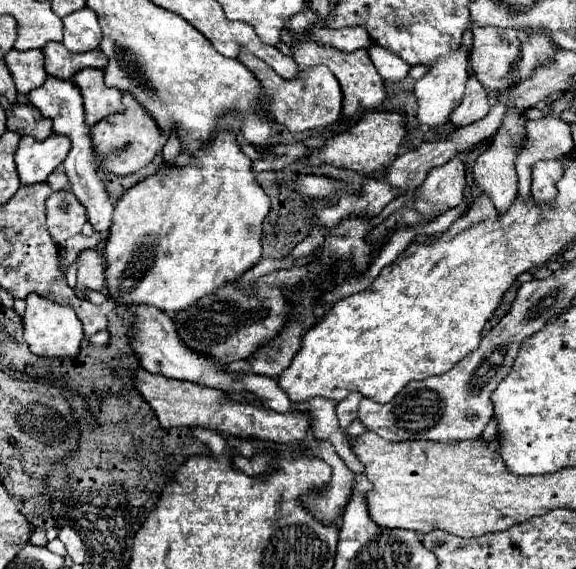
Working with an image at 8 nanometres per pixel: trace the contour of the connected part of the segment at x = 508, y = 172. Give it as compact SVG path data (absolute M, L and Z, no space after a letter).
M508 106L504 122L502 122L500 130L496 132L496 136L492 138L492 146L474 164L476 186L480 188L482 194L486 194L492 200L492 204L500 216L510 210L510 204L516 200L516 194L518 194L518 174L516 174L514 164L526 142L526 128L524 128L526 122L528 122L528 118L526 118L524 110L518 110L516 106Z

